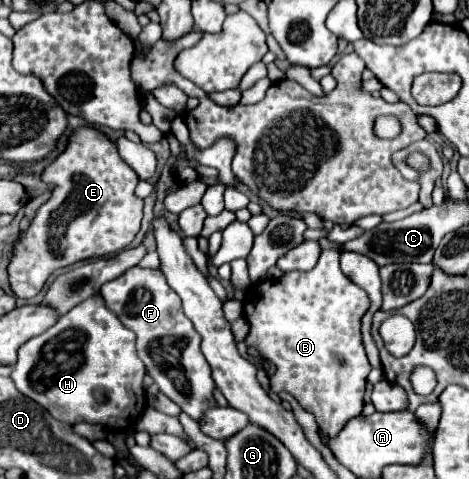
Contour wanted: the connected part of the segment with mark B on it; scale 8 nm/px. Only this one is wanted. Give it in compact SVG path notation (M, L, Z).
M330 248L320 254L320 262L308 272L288 272L278 280L262 280L248 288L244 298L244 316L250 324L246 338L248 346L256 346L266 360L276 364L276 374L270 378L270 390L290 392L300 406L314 414L318 428L328 436L338 436L340 428L364 408L366 376L370 374L370 362L362 344L360 320L368 310L368 294L352 284L340 270L340 250Z

